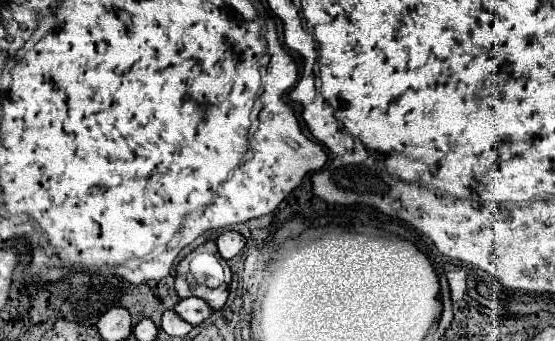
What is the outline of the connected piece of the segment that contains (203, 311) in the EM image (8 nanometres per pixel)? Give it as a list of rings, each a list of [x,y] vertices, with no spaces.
[[[187,297],[187,299],[181,299],[173,311],[177,311],[177,315],[191,323],[191,325],[199,325],[203,323],[209,315],[211,315],[211,307],[203,301],[203,299],[197,299],[197,297]]]

